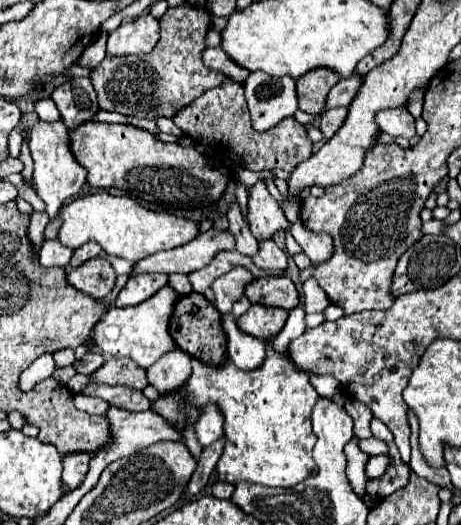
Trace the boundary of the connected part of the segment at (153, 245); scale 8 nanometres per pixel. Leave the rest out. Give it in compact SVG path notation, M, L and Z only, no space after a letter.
M107 192L81 196L69 204L65 204L59 212L63 224L59 228L59 242L69 248L79 248L85 242L95 240L103 252L125 258L129 262L137 262L145 256L151 256L159 250L171 250L191 242L197 236L197 224L169 212L153 212L139 206L135 200L127 196L113 196Z

